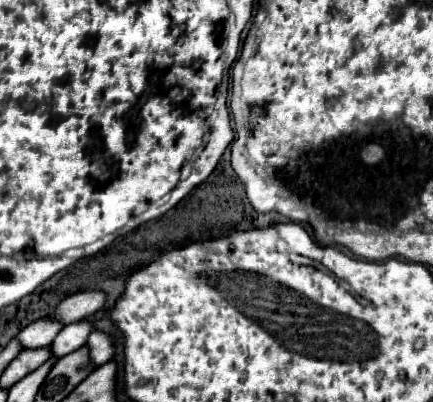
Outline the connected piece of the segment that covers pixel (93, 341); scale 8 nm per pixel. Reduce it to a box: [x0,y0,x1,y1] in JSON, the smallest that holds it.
[88,330,116,366]

